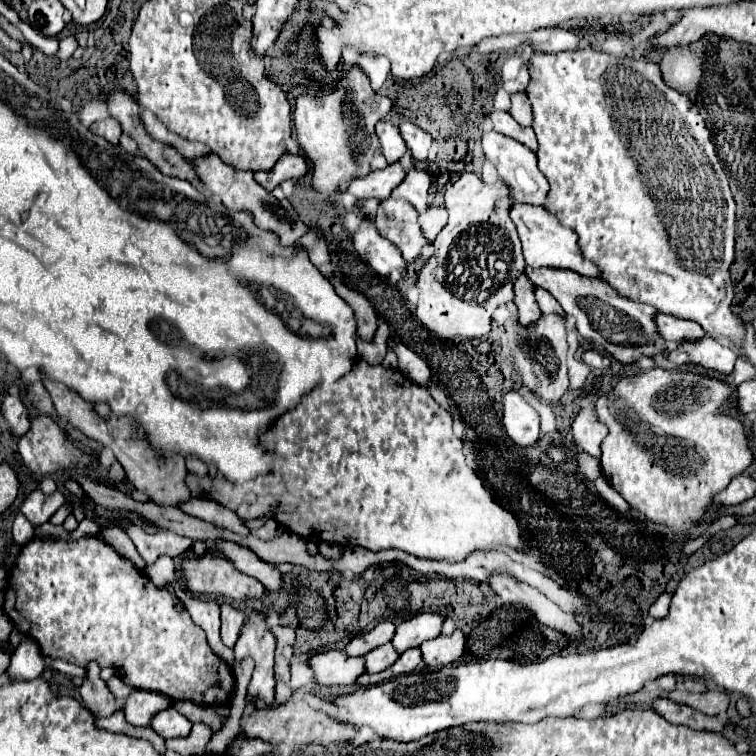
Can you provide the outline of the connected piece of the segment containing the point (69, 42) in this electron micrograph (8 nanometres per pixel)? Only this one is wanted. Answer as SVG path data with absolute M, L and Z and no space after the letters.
M65 37L65 39L61 41L61 45L59 45L57 57L59 57L59 59L69 59L69 57L75 53L77 47L79 47L79 43L77 43L75 37Z

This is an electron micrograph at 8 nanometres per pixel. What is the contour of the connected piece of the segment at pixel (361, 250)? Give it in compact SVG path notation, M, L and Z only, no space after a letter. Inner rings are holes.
M361 221L357 233L353 233L355 251L365 263L369 263L381 277L387 277L391 271L405 271L407 263L399 255L399 249L387 241L371 221Z

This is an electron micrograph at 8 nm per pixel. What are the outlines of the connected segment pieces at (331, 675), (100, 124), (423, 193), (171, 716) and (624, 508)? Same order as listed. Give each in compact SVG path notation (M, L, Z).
M341 651L315 653L309 657L309 667L319 687L347 687L355 683L355 677L365 673L361 657L345 657Z
M107 117L103 121L97 121L91 125L91 131L95 135L101 135L105 137L109 143L119 143L119 137L121 137L121 125L117 123L117 119L113 117Z
M411 169L407 173L407 181L403 181L403 185L399 185L393 193L393 197L403 197L407 201L411 201L411 205L419 211L425 213L427 211L427 197L429 197L429 189L431 189L431 177L427 171L417 171Z
M169 707L169 709L159 711L159 715L155 715L155 719L151 721L151 727L163 739L171 739L171 737L187 737L191 733L193 723L185 715L177 713L173 707Z
M599 477L597 481L595 481L595 487L597 487L597 491L599 491L599 495L613 507L613 509L617 509L619 513L627 513L631 507L627 505L627 501L605 481L605 477Z

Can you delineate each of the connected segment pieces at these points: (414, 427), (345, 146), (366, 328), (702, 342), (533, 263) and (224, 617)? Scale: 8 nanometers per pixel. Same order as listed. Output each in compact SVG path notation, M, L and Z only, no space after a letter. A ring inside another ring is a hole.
M355 361L351 373L343 375L339 381L335 381L335 385L331 389L313 389L311 395L305 395L303 401L289 413L285 413L279 423L275 423L263 437L261 441L279 457L279 461L275 463L275 469L271 473L267 473L265 477L257 477L255 481L249 481L247 485L233 485L229 481L223 481L223 477L215 477L213 481L209 477L193 477L187 475L187 485L191 489L193 495L199 495L199 491L207 493L209 497L217 499L219 503L223 503L225 507L237 511L237 515L245 521L261 517L267 511L273 511L273 517L285 525L291 533L303 537L303 539L311 539L311 541L325 541L325 543L339 543L339 545L359 545L365 549L401 549L407 551L415 557L423 557L423 559L435 559L435 561L463 561L467 559L471 553L475 551L487 551L493 545L495 547L507 547L507 549L515 549L515 551L525 551L529 547L529 539L521 533L519 521L517 517L505 509L503 505L497 503L497 499L493 497L493 493L485 487L485 483L481 481L481 477L477 475L477 471L473 467L469 467L465 463L465 455L463 449L459 445L459 439L453 433L453 419L451 415L433 401L433 397L419 387L417 383L409 381L405 375L401 375L399 371L387 371L381 365L369 365L365 361Z
M351 65L345 71L331 93L323 97L297 97L293 111L297 139L303 153L313 163L313 189L327 201L327 205L335 205L329 199L341 193L343 183L351 183L353 179L371 173L369 155L377 155L381 149L379 137L375 133L375 123L381 121L391 107L393 101L387 95L377 93L371 87L369 77L357 65Z
M333 281L337 293L349 303L349 307L355 311L355 319L357 319L357 333L363 341L373 341L375 337L375 331L377 331L377 315L371 307L371 303L357 291L353 289L347 289L345 285L341 285L339 281Z
M705 335L699 341L681 341L673 351L665 353L671 363L683 365L703 365L705 369L711 369L719 375L727 375L733 371L733 365L737 361L737 353L721 343L717 343L713 337Z
M515 203L511 205L509 215L519 231L519 239L523 243L523 257L529 267L565 267L587 277L599 277L599 269L581 257L575 231L559 225L543 207L531 203Z
M221 605L221 641L233 649L239 635L241 635L241 629L245 625L245 615L229 605Z

